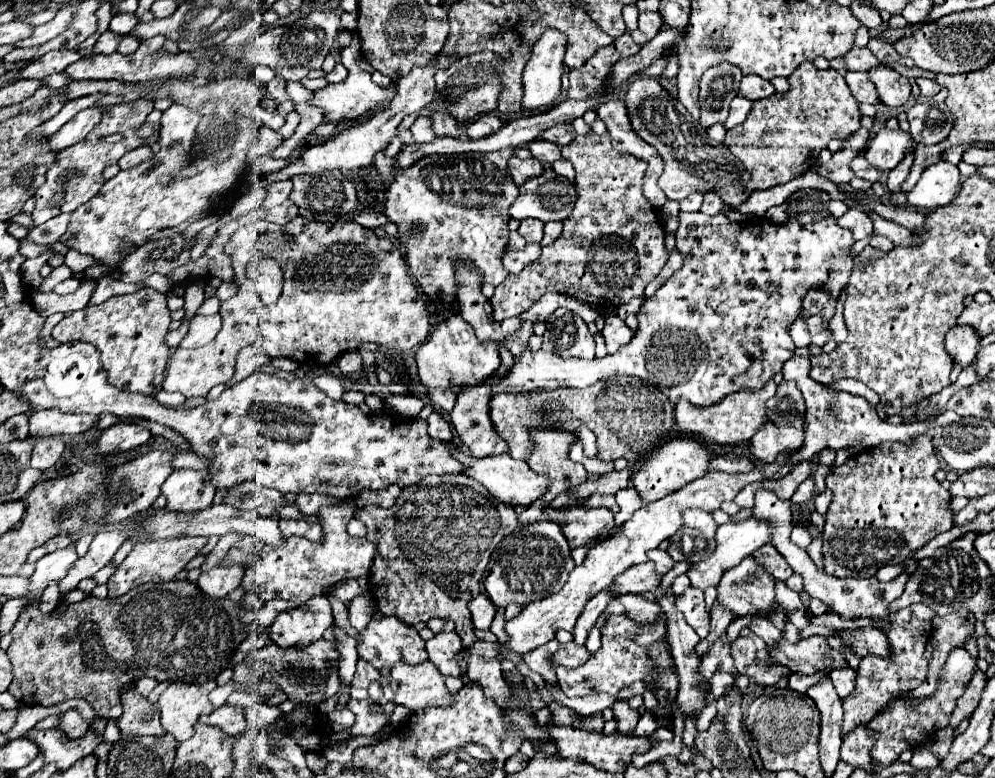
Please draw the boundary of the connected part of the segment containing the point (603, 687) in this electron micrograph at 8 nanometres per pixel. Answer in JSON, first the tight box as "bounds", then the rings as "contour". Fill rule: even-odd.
{"bounds":[553,615,657,697],"contour":[[[625,615],[619,617],[607,617],[603,625],[603,637],[601,637],[601,649],[589,657],[589,661],[577,669],[563,669],[559,665],[553,665],[557,671],[557,683],[561,691],[567,697],[581,697],[587,695],[589,691],[599,691],[599,693],[609,693],[617,695],[623,687],[631,685],[633,681],[641,681],[643,677],[657,677],[655,663],[647,657],[645,649],[639,647],[633,637],[635,637],[637,625],[629,621]]]}

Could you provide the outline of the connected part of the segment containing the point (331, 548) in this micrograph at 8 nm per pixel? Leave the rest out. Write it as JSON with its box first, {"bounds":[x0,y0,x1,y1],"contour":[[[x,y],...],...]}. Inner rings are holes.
{"bounds":[223,501,377,607],"contour":[[[353,501],[321,507],[317,515],[321,517],[321,525],[323,525],[323,541],[319,543],[307,541],[305,537],[285,537],[285,545],[271,547],[259,541],[253,543],[249,539],[241,539],[237,545],[233,545],[227,551],[223,563],[227,565],[239,563],[245,567],[245,575],[241,581],[245,593],[253,593],[263,601],[285,599],[291,605],[299,607],[305,601],[309,601],[313,595],[326,593],[335,583],[343,579],[357,579],[369,575],[369,567],[377,551],[375,545],[367,539],[351,537],[347,533],[347,524],[354,517],[356,509],[357,505],[353,505]],[[269,569],[281,573],[269,573]]]}

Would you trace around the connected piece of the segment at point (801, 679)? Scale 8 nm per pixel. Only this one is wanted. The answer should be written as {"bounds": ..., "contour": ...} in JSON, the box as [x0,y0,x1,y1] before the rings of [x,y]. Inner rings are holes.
{"bounds":[788,669,831,694],"contour":[[[821,669],[821,671],[817,671],[817,673],[814,673],[813,675],[793,673],[789,677],[788,687],[792,690],[805,694],[810,686],[817,683],[822,677],[825,677],[825,675],[829,675],[830,672],[831,669]]]}

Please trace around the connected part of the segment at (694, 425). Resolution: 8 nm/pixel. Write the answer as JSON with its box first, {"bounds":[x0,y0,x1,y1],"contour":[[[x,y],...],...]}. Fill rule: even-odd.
{"bounds":[675,379,777,445],"contour":[[[771,379],[767,384],[753,393],[753,391],[741,391],[725,397],[721,403],[711,407],[695,407],[685,399],[679,399],[675,405],[675,425],[679,431],[687,435],[699,435],[705,441],[711,441],[713,445],[743,445],[751,441],[751,437],[765,425],[765,401],[771,398],[777,389],[777,385]]]}

